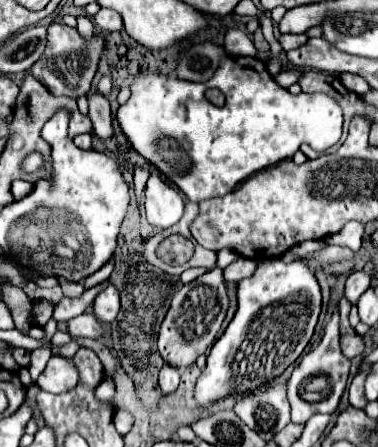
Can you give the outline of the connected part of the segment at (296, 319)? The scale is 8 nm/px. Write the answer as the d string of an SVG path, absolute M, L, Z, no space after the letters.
M280 257L260 261L256 273L238 283L238 311L226 327L226 331L222 333L222 337L212 345L208 353L206 367L202 369L202 375L198 377L194 387L196 403L200 407L208 407L228 395L256 391L268 385L268 381L280 377L288 369L288 365L292 365L302 355L304 347L308 345L320 315L320 299L320 285L314 273L304 263L284 263Z

